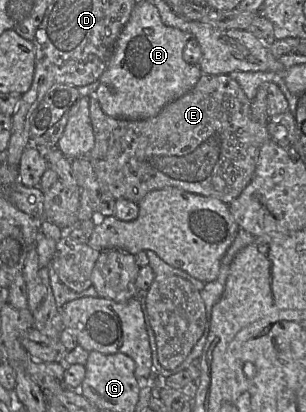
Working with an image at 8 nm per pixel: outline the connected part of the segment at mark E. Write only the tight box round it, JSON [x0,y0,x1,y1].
[87,73,271,204]

